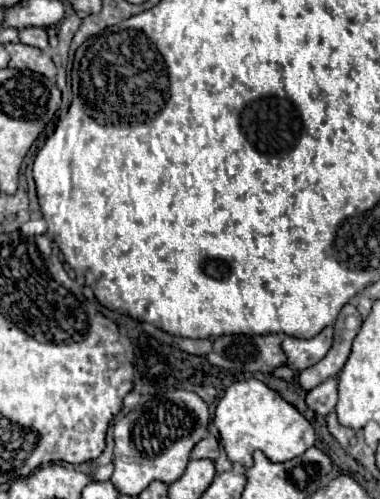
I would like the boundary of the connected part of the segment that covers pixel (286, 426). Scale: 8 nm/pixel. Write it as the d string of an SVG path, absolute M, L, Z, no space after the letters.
M260 380L234 382L226 388L214 412L214 426L220 432L220 442L226 450L230 462L238 462L244 468L252 466L252 452L262 450L272 462L286 462L302 456L310 446L314 446L316 434L312 424L278 392L270 390Z

